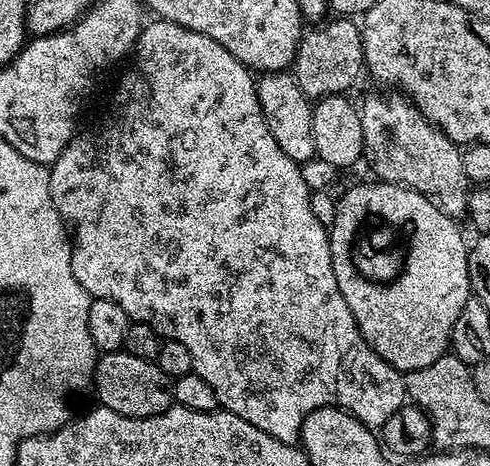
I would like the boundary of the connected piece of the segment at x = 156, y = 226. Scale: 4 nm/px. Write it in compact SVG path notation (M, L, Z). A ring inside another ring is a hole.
M158 17L152 18L139 32L130 63L131 68L120 77L111 95L111 104L103 120L88 131L76 133L49 167L53 205L73 232L71 268L81 289L85 289L92 299L117 301L132 321L150 327L158 325L166 338L181 341L181 345L189 349L189 357L193 357L194 374L199 375L201 381L209 381L209 385L213 385L220 408L241 417L241 421L249 421L249 425L255 425L261 433L267 433L277 441L298 444L305 417L322 407L337 407L357 417L357 421L366 427L383 428L385 421L389 421L389 417L405 405L407 390L403 384L404 372L386 363L363 340L349 305L345 305L345 297L341 297L337 277L333 274L328 228L311 208L313 192L305 185L300 164L293 162L281 145L273 141L273 133L269 133L269 125L265 121L265 113L261 113L261 101L257 97L257 79L251 68L237 61L229 49L217 45L213 37L193 33L193 29L185 29Z

